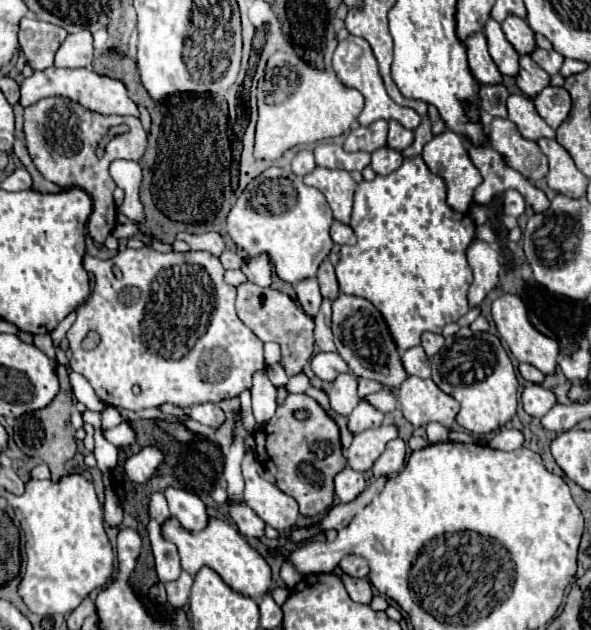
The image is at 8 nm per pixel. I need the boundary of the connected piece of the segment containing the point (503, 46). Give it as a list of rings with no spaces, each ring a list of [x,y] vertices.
[[[488,18],[484,26],[484,36],[488,38],[488,52],[492,60],[496,62],[498,70],[508,76],[516,76],[518,72],[518,54],[512,48],[512,44],[506,40],[500,24],[492,18]]]

